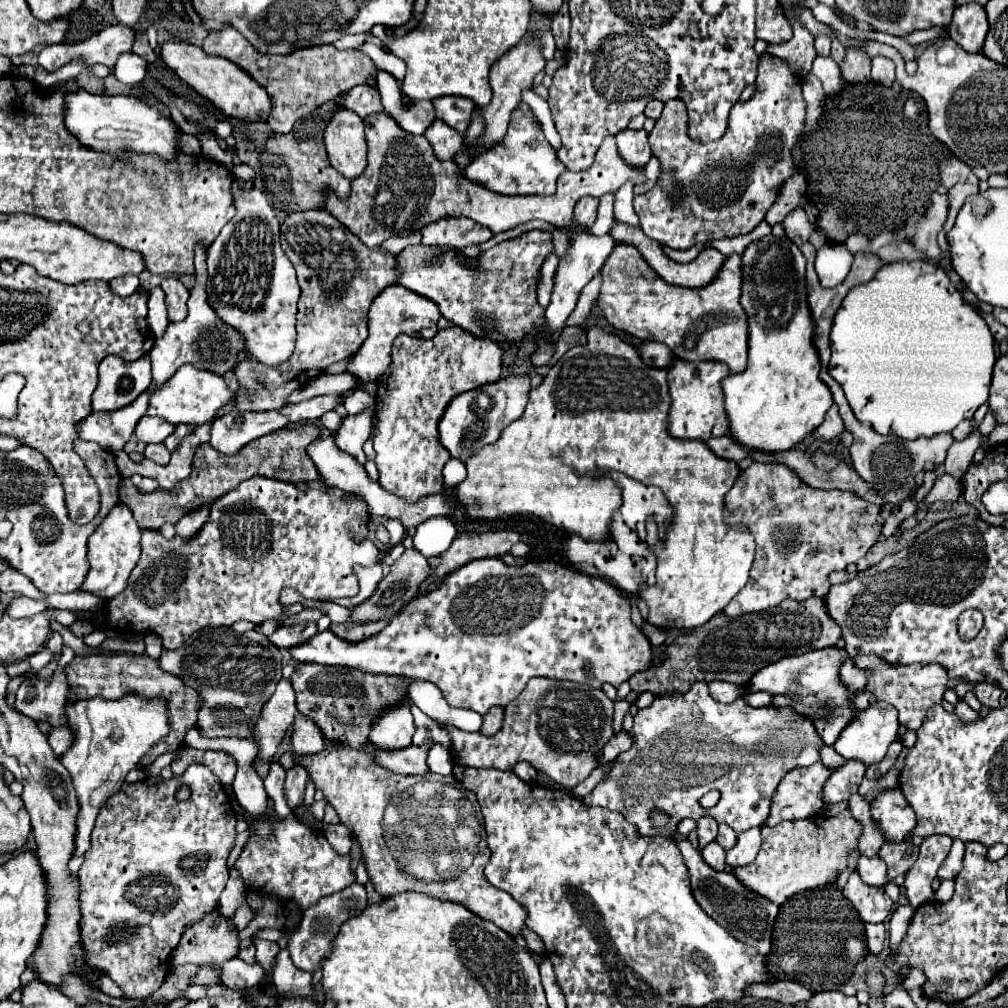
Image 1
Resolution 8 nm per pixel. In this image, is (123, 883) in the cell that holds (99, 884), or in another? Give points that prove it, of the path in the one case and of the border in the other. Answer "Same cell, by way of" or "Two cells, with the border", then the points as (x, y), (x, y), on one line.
Same cell, by way of (99, 885)

